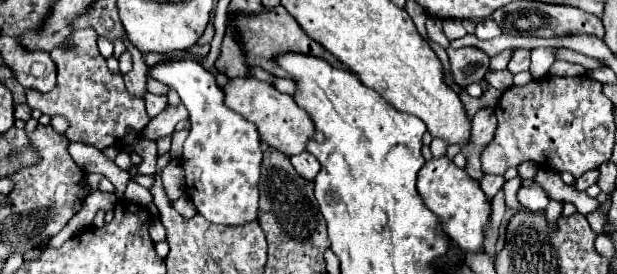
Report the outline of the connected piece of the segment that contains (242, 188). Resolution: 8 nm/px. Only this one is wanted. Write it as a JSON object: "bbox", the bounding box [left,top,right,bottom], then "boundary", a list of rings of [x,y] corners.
{"bbox":[150,62,260,226],"boundary":[[[162,62],[150,66],[150,76],[178,92],[190,112],[190,136],[184,142],[182,168],[186,172],[186,194],[198,212],[214,224],[238,226],[258,218],[258,180],[260,180],[260,134],[252,122],[224,106],[222,88],[214,76],[198,62]]]}

